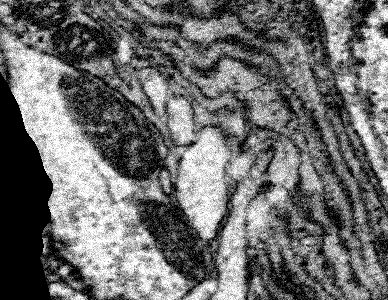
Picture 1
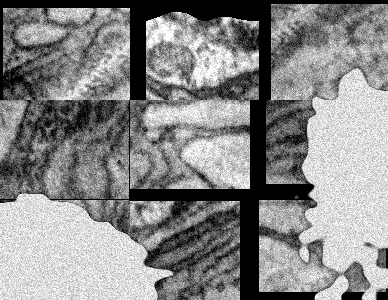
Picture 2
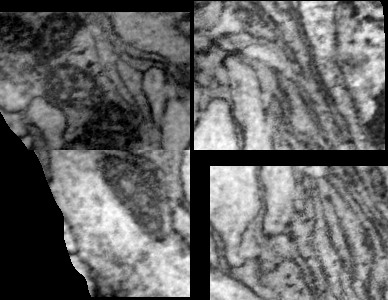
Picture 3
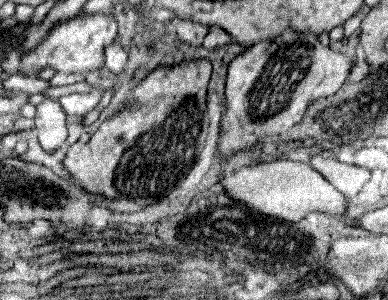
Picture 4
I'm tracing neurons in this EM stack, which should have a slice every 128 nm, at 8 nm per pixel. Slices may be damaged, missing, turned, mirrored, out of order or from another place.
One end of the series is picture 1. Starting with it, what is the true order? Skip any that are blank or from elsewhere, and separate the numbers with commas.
1, 2, 3, 4

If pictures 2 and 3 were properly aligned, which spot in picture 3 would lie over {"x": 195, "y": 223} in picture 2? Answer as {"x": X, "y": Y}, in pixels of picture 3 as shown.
{"x": 358, "y": 145}

